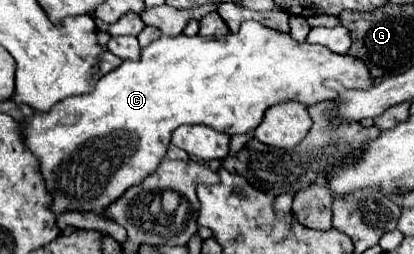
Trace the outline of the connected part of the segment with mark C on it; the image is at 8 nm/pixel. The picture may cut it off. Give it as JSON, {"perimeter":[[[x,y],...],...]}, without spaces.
{"perimeter":[[[245,21],[239,29],[239,33],[229,33],[225,37],[201,37],[201,35],[195,35],[195,37],[187,37],[187,35],[177,35],[177,37],[167,37],[163,35],[161,39],[153,41],[149,47],[145,47],[141,51],[141,59],[139,61],[123,61],[117,69],[109,71],[107,75],[103,75],[101,79],[95,81],[95,87],[91,93],[85,93],[85,95],[77,95],[77,97],[67,97],[65,101],[59,101],[51,111],[47,113],[35,113],[33,117],[27,117],[23,121],[23,143],[27,149],[31,149],[31,153],[37,157],[39,161],[39,169],[41,169],[41,175],[45,179],[45,185],[47,185],[47,191],[51,195],[51,211],[59,217],[67,211],[95,211],[95,213],[101,213],[103,209],[107,209],[117,197],[121,197],[131,185],[137,185],[145,179],[145,175],[153,173],[157,169],[157,163],[165,157],[165,151],[167,151],[167,145],[171,143],[171,133],[179,127],[179,125],[209,125],[217,131],[223,131],[223,133],[229,133],[229,135],[235,135],[235,133],[247,133],[247,131],[253,131],[261,121],[263,121],[263,115],[265,111],[275,105],[275,103],[281,103],[281,101],[301,101],[305,105],[313,105],[313,103],[319,103],[319,101],[335,101],[337,99],[337,91],[327,87],[327,81],[337,81],[343,85],[343,89],[365,89],[371,85],[371,77],[369,77],[369,71],[365,67],[365,63],[361,63],[359,59],[353,59],[349,55],[337,55],[333,51],[329,51],[327,47],[323,45],[309,45],[309,43],[297,43],[293,37],[289,35],[281,35],[279,31],[273,31],[269,27],[263,27],[261,23],[255,23],[255,21]]]}

